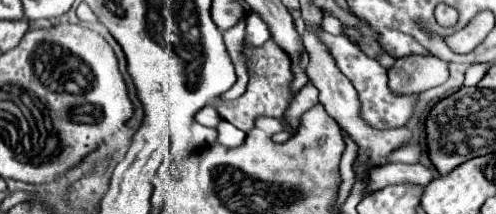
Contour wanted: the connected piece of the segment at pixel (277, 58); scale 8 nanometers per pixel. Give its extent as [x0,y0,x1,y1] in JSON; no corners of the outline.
[213,39,293,133]

